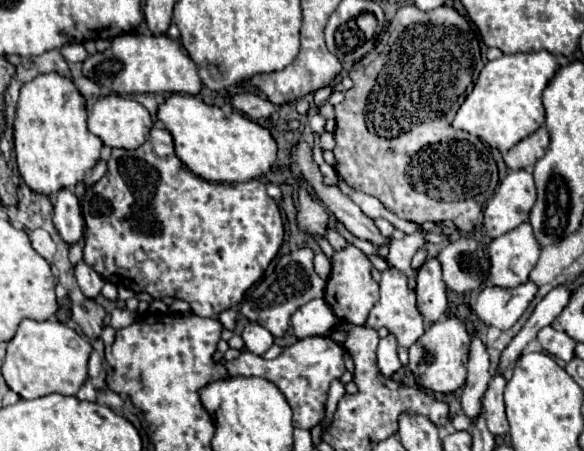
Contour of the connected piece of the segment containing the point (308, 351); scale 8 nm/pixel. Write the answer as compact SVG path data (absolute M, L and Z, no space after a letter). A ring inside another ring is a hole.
M304 338L288 346L274 360L264 360L248 350L242 350L242 354L236 360L226 362L226 368L232 376L258 376L268 382L274 382L294 412L294 428L310 430L318 426L324 418L324 406L330 382L338 380L346 372L344 354L346 350L342 346L332 346L330 350L318 350L314 348L314 344L310 344L310 338Z

